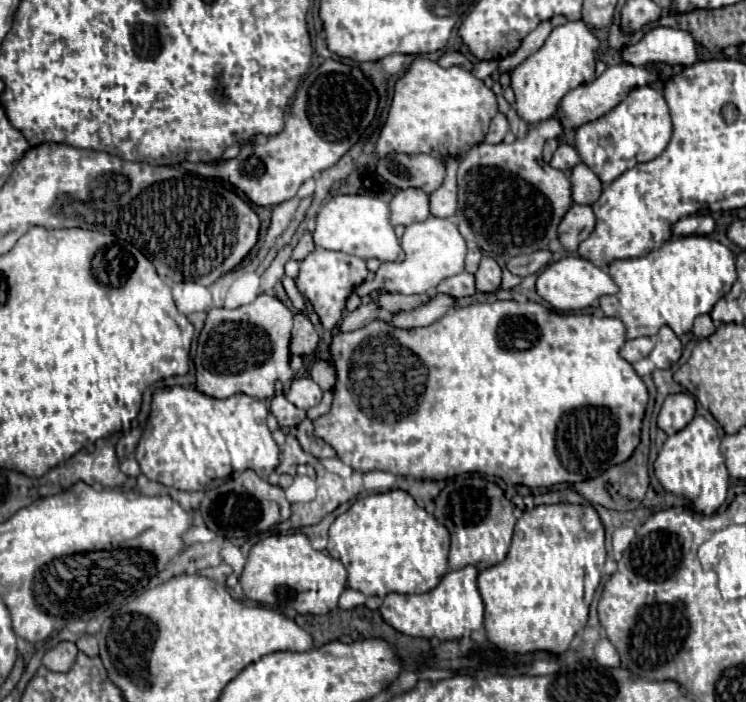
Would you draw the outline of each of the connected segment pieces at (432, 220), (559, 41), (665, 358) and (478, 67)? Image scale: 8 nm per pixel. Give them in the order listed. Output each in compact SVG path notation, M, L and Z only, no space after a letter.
M430 215L426 221L408 225L402 235L402 249L406 253L406 259L402 263L382 263L376 271L376 279L365 281L355 290L360 297L379 290L402 295L426 293L434 289L442 279L464 271L466 241L458 233L458 225L454 219L440 219Z
M568 21L560 27L554 27L544 45L526 57L512 73L512 89L516 95L516 111L518 115L528 121L530 125L550 119L558 111L560 99L570 91L594 79L594 65L596 65L596 51L598 51L598 37L594 31L582 21Z
M662 327L656 337L656 345L650 353L650 359L658 369L668 369L672 363L676 363L682 355L682 343L676 337L676 333L670 327Z
M478 61L472 69L472 73L478 77L478 79L486 79L488 75L492 75L492 71L498 69L498 63L496 61Z

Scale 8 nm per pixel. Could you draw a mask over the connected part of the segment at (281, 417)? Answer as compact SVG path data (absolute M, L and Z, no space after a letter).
M274 395L272 397L270 411L278 419L280 427L296 427L306 417L306 411L298 409L296 405L292 405L284 395Z

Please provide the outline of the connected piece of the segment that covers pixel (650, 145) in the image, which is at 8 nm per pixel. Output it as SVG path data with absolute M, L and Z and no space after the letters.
M644 85L632 89L608 115L584 123L576 129L574 147L580 159L598 175L604 185L610 185L626 169L636 163L658 157L672 137L672 121L662 90Z

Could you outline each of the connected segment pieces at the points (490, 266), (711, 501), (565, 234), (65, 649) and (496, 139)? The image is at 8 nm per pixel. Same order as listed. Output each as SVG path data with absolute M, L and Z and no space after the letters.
M482 257L480 269L476 271L476 289L480 293L496 293L500 289L502 269L492 257Z
M696 415L682 431L670 435L658 451L654 461L654 475L666 491L692 501L696 511L704 515L716 513L728 491L728 471L720 453L720 437L716 427L702 415Z
M572 205L558 227L558 239L568 253L574 253L582 239L594 231L594 213L590 205Z
M62 641L56 647L52 647L52 649L46 651L46 655L42 657L42 665L48 667L50 671L66 673L72 667L76 655L78 655L76 645L70 643L70 641Z
M498 113L494 119L492 119L492 123L490 123L490 131L488 131L488 135L486 135L486 141L488 143L500 143L502 139L504 139L504 135L508 133L508 119L506 119L506 115L504 113Z

